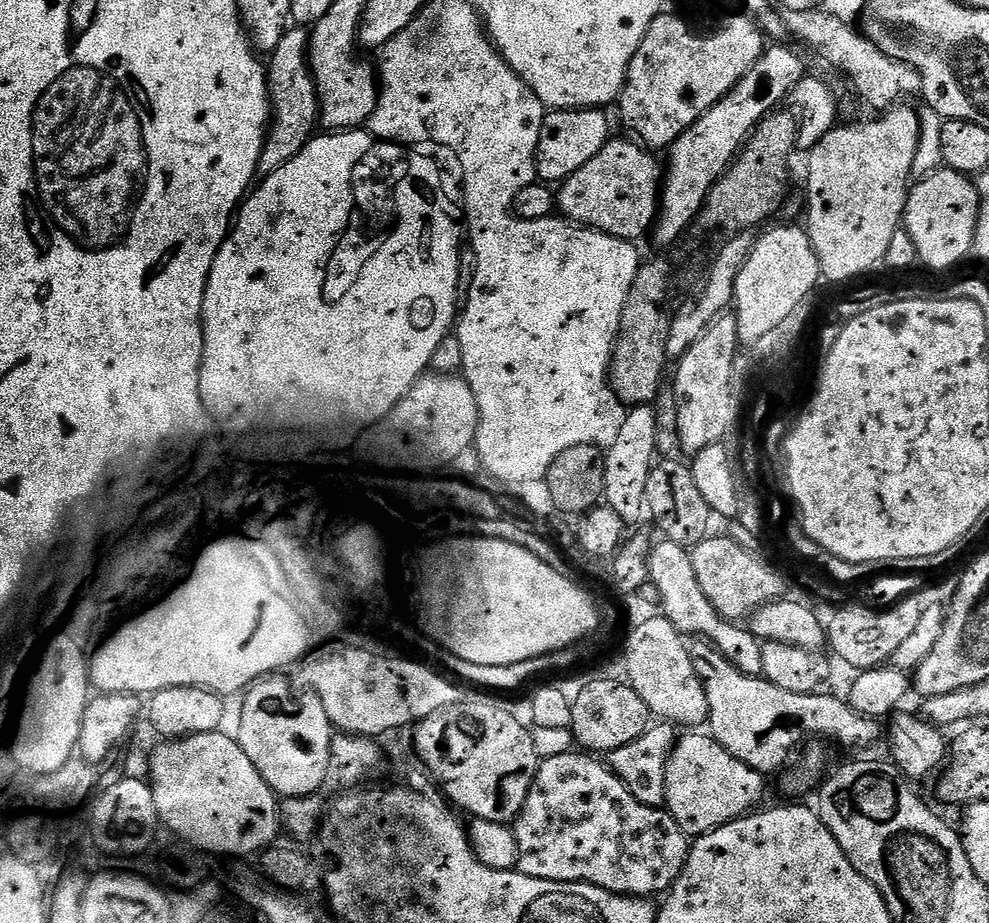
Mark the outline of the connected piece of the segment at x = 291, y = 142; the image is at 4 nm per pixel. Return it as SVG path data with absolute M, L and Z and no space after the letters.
M295 26L289 27L285 29L282 38L269 55L266 71L268 97L272 99L272 118L260 159L261 177L278 170L287 160L299 154L317 131L320 118L320 94L308 64L308 37L309 33L305 29L302 31Z

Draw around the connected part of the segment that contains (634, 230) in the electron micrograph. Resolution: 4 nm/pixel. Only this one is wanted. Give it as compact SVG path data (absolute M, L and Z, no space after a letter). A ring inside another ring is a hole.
M609 139L582 170L559 185L559 211L575 223L598 228L624 240L636 242L639 236L647 232L649 235L660 210L662 164L652 157L655 155L647 147L637 144Z

